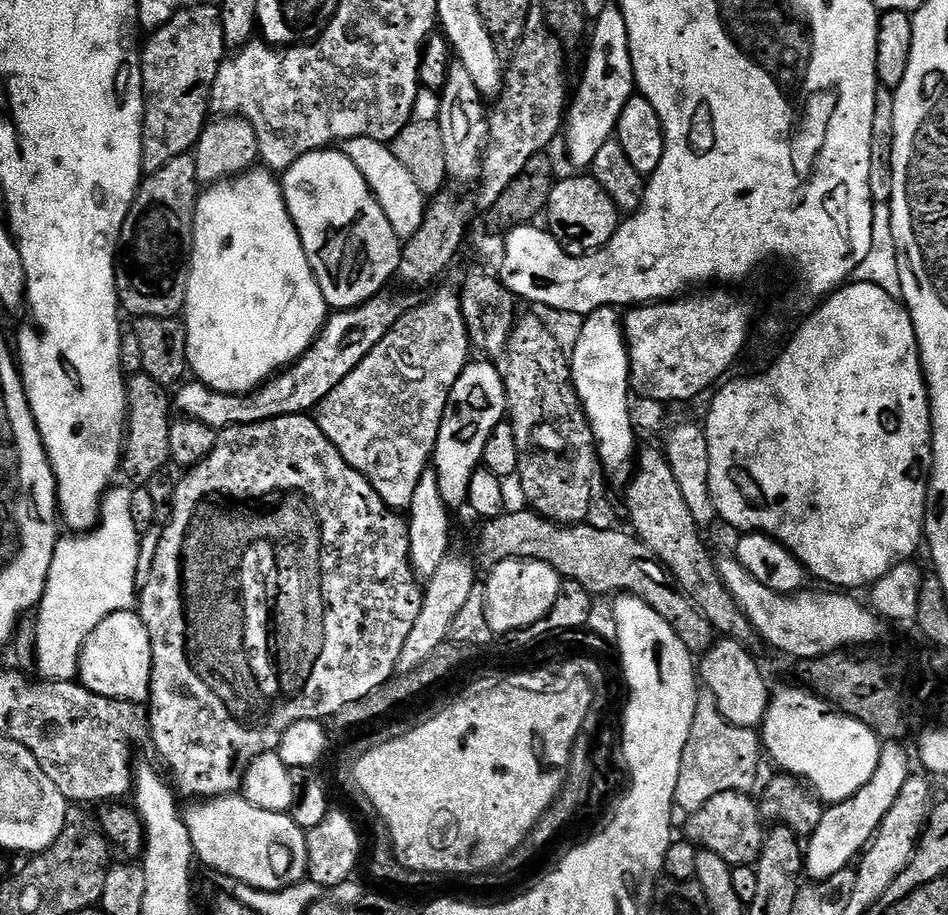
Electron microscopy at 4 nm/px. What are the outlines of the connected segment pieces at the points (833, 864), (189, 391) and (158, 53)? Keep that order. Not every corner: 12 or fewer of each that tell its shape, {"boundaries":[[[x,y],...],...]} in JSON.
{"boundaries":[[[900,742],[881,743],[874,778],[825,807],[804,872],[825,880],[871,844],[910,775]],[[385,290],[333,311],[295,362],[250,393],[195,378],[175,411],[217,430],[311,413],[409,310]],[[219,7],[181,8],[139,53],[142,169],[195,149],[226,59]]]}

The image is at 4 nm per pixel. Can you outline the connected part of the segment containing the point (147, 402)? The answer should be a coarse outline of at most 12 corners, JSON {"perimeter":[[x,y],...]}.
{"perimeter":[[129,375],[122,472],[169,467],[174,408],[165,385]]}

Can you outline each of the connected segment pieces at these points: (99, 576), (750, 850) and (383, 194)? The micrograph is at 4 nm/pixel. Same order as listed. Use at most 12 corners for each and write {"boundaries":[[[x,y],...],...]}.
{"boundaries":[[[133,489],[57,539],[35,609],[35,671],[75,681],[110,614],[138,604]],[[726,791],[684,834],[727,864],[755,865],[766,828],[751,795]],[[350,138],[342,150],[406,242],[426,197],[388,144]]]}

